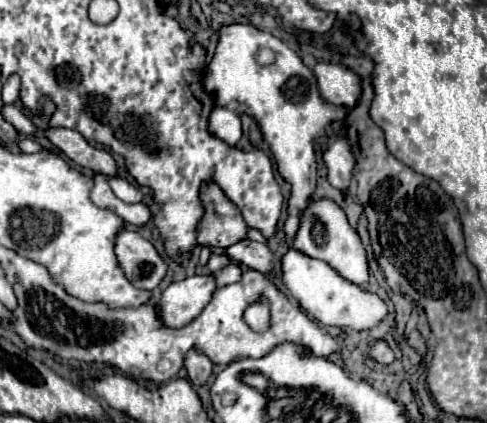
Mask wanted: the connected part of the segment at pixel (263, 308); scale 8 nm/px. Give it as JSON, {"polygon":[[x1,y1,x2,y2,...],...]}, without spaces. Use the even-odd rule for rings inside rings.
{"polygon":[[258,299,254,305,250,305,244,313,246,323,254,329,254,331,266,331,270,325,270,311,264,299]]}

